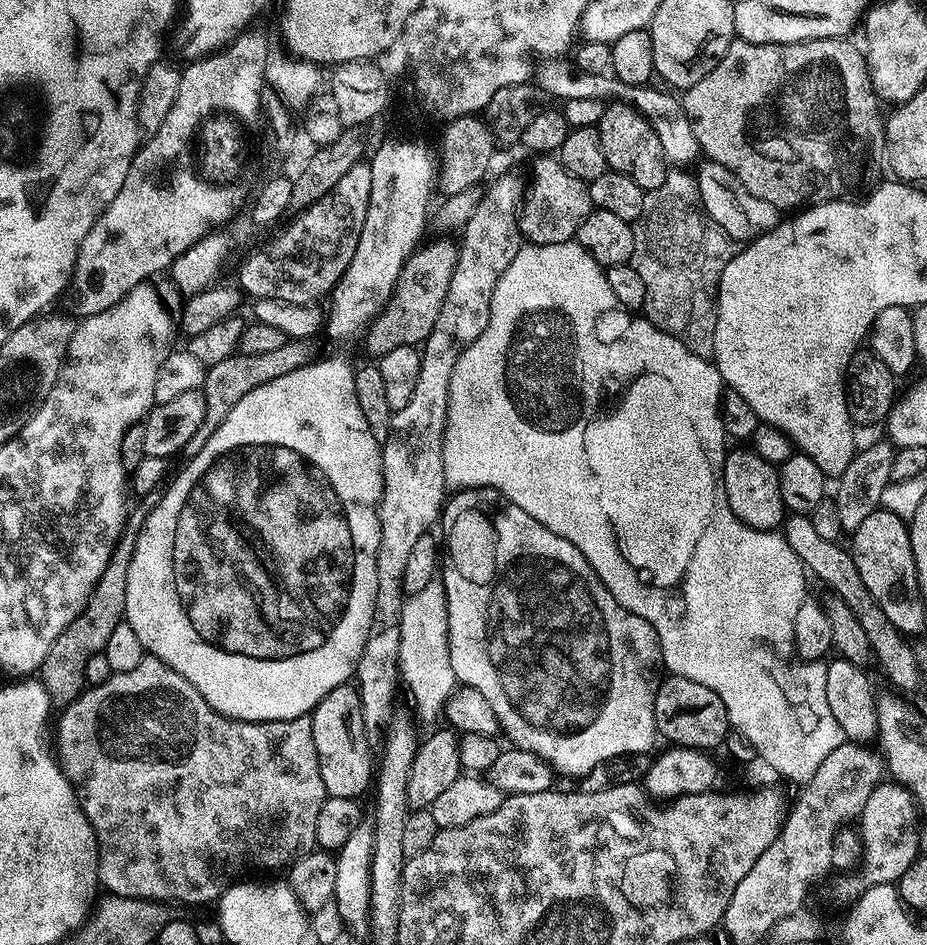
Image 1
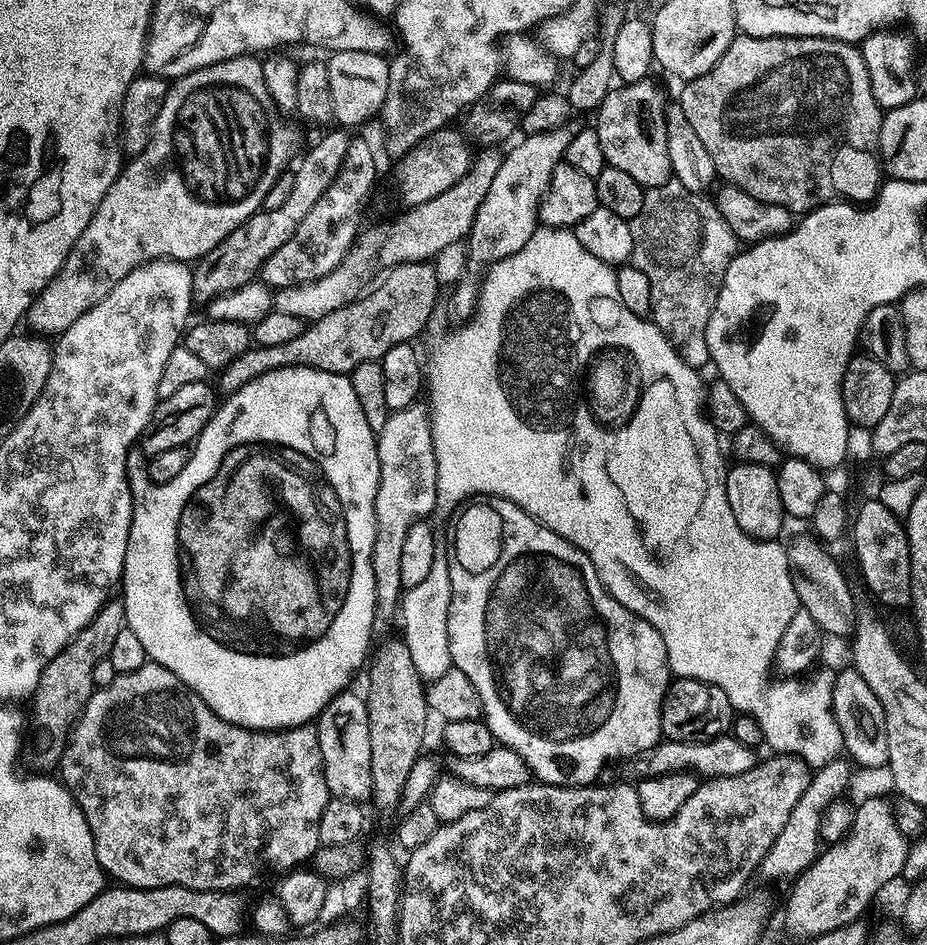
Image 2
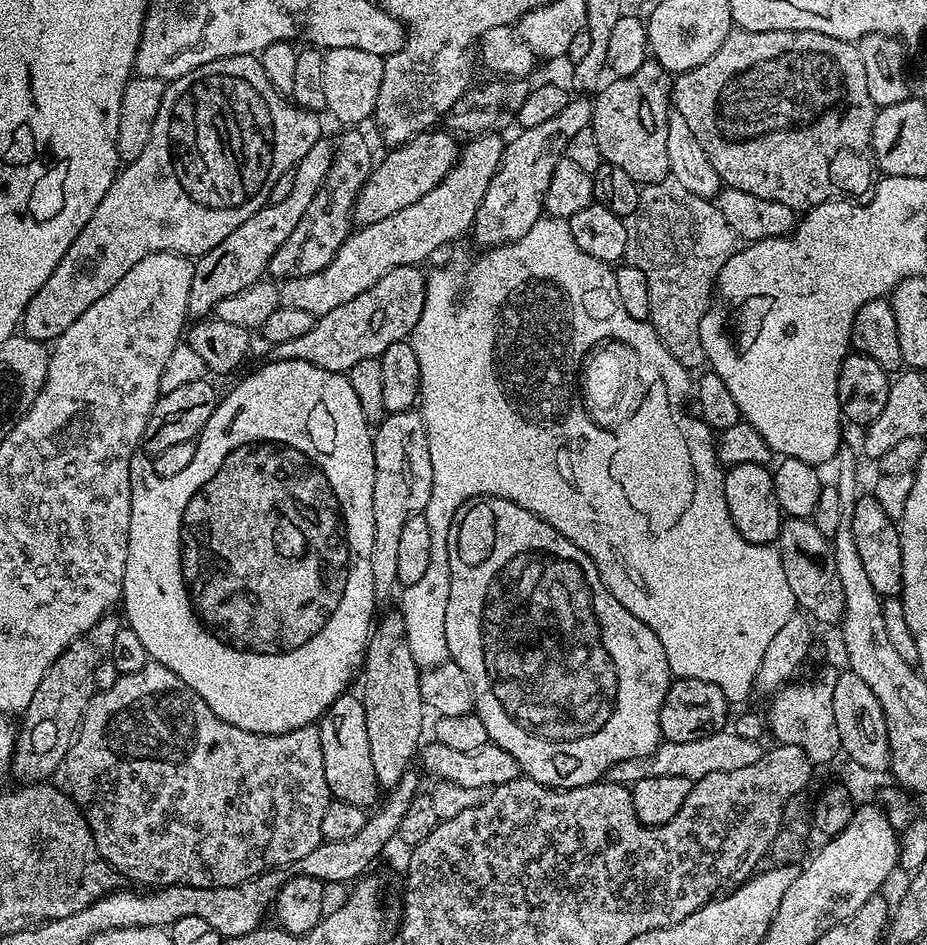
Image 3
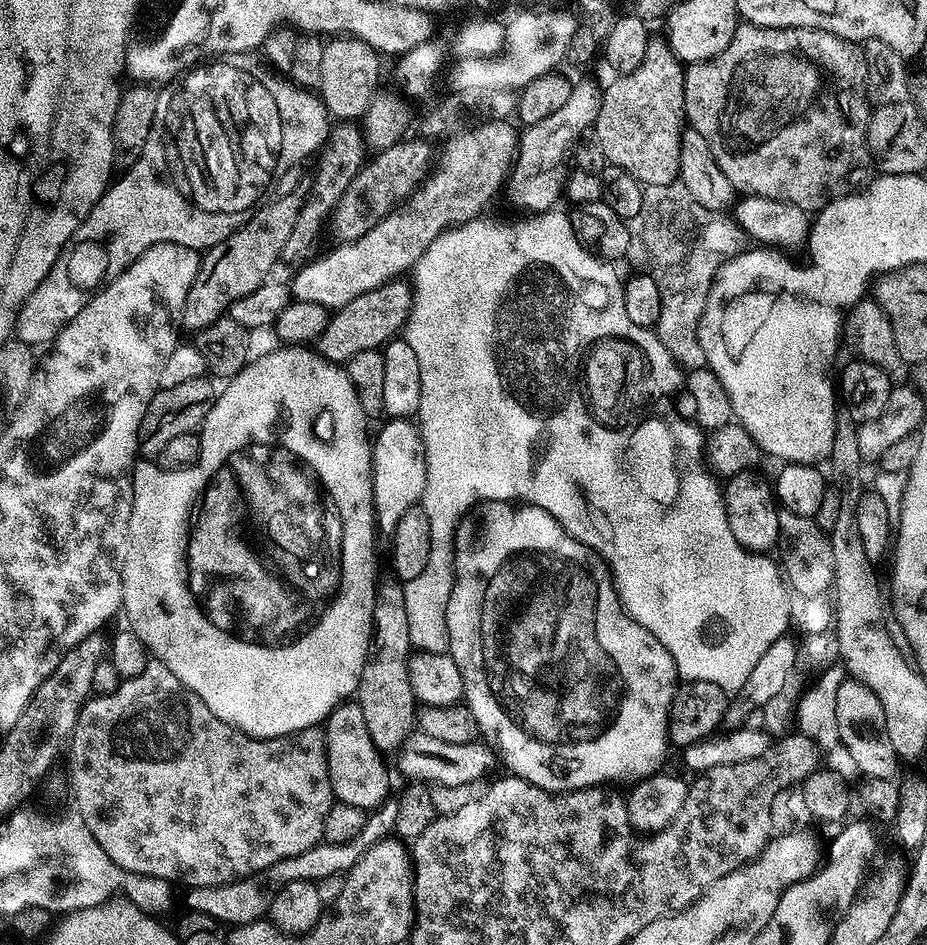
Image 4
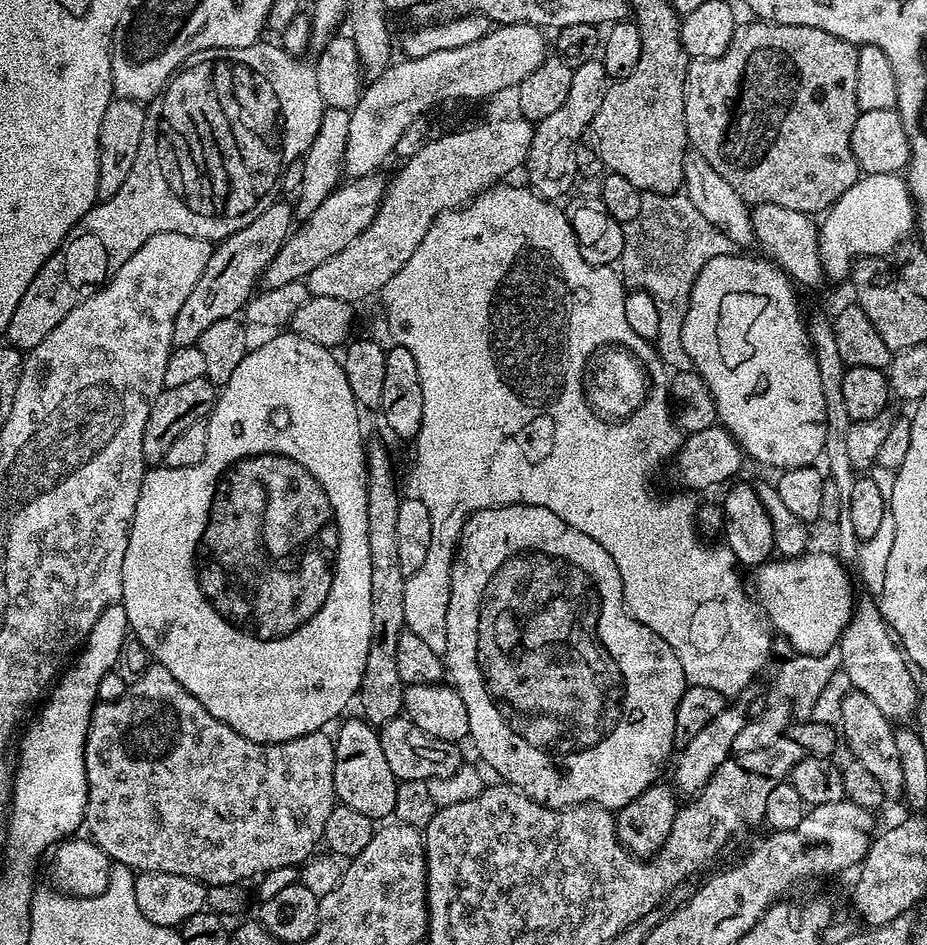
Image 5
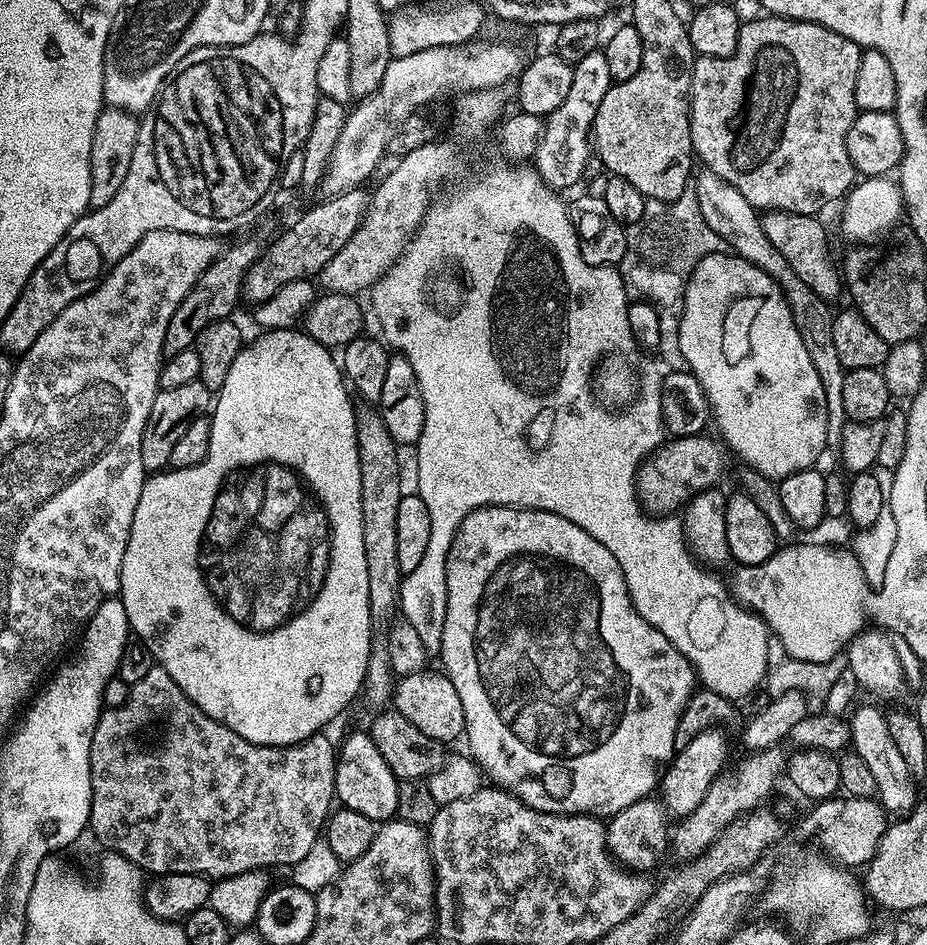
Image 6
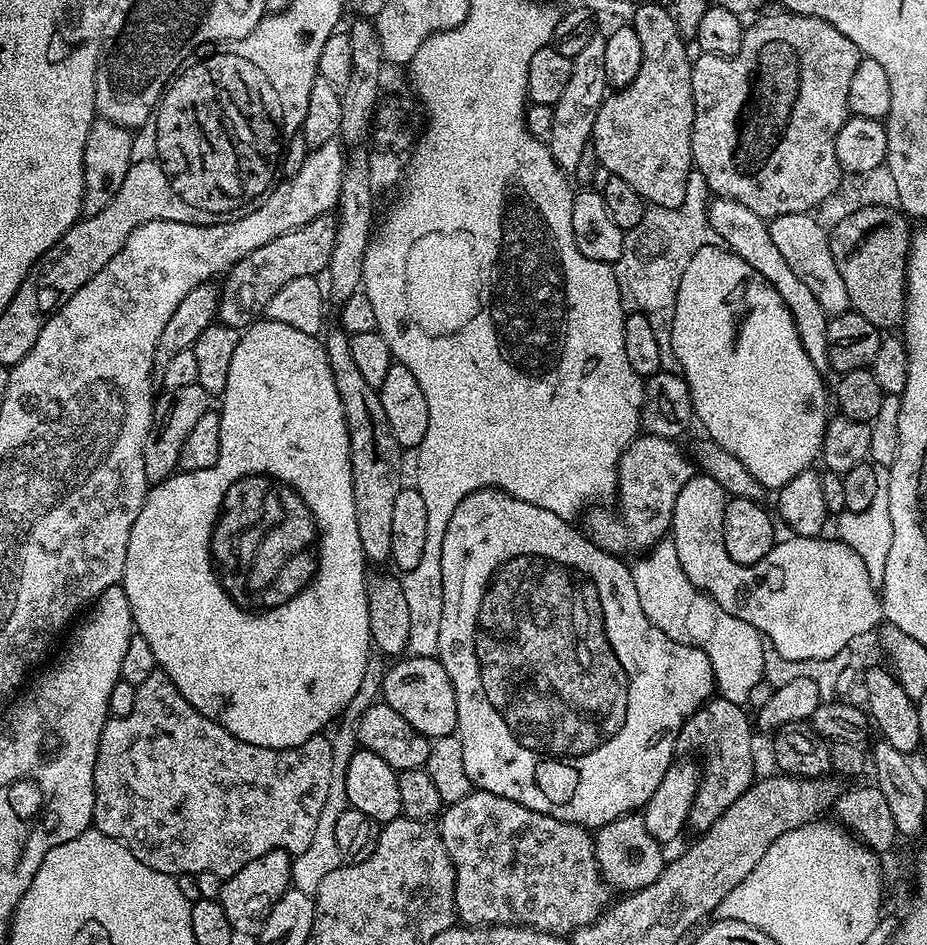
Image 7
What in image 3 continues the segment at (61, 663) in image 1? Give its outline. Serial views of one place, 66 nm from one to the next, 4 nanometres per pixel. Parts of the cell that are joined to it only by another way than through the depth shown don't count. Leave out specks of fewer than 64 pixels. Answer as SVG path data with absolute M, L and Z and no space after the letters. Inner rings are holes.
M105 614L90 630L86 630L46 670L42 682L34 690L34 698L24 707L20 728L16 732L16 745L12 748L11 779L20 782L44 782L61 771L64 755L76 735L76 729L88 703L98 689L94 682L94 670L103 660L109 659L114 646L114 634L122 627L119 615Z

